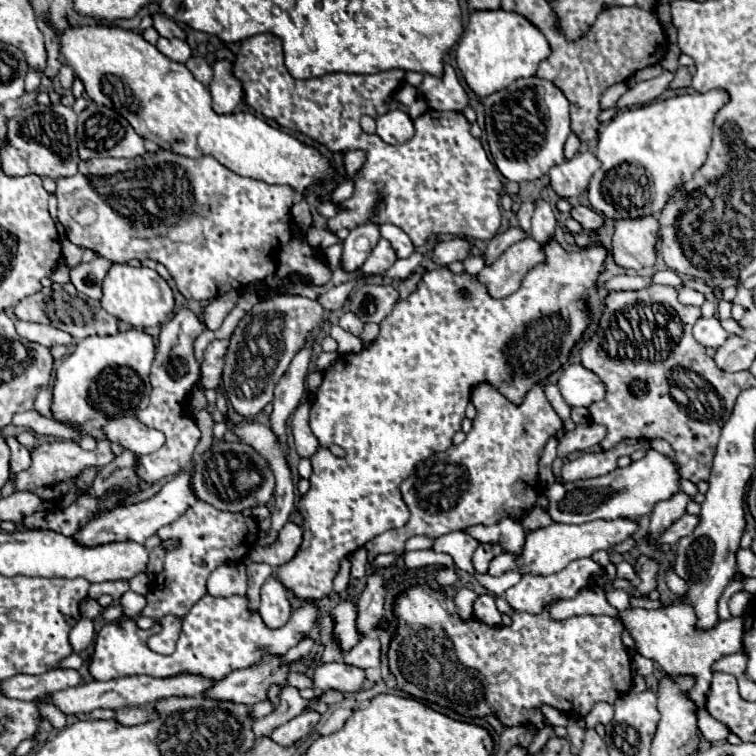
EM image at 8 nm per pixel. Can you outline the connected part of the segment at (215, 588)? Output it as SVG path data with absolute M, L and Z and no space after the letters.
M226 563L212 571L208 577L208 593L212 597L244 595L246 593L246 571L244 563Z

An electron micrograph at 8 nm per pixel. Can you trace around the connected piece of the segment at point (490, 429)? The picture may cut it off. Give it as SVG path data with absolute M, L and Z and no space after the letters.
M478 385L472 391L478 409L466 441L422 461L402 483L400 491L410 509L410 519L400 529L390 529L366 543L370 553L404 555L404 543L414 535L438 539L472 525L496 525L504 517L520 521L542 493L538 461L546 441L562 427L560 417L544 395L542 385L526 393L522 405L512 405L492 385Z

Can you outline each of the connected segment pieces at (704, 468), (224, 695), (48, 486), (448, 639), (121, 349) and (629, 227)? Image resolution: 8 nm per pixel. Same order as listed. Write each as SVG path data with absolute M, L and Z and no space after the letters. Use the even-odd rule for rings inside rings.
M650 285L640 291L614 291L606 299L606 309L600 319L598 331L580 349L582 365L594 371L606 385L606 397L590 405L592 421L608 427L608 435L600 443L600 447L610 449L616 443L620 443L624 437L634 437L634 439L662 437L676 451L680 475L684 479L690 479L692 483L708 479L722 425L728 421L738 393L754 385L754 375L750 371L740 371L735 375L726 373L718 369L714 359L704 353L704 347L698 345L698 341L694 341L692 337L692 325L698 319L700 319L700 309L682 305L678 301L678 293L674 287ZM678 321L682 321L682 333L674 335L678 331ZM676 367L694 371L698 375L676 375Z
M264 655L260 661L256 661L254 665L246 667L246 669L236 669L234 673L226 675L222 681L218 681L210 691L206 691L206 697L218 697L220 701L234 701L234 703L244 703L244 705L254 705L260 701L268 699L268 689L272 685L280 685L280 687L296 687L296 689L306 689L306 687L314 687L310 677L306 677L304 673L294 673L288 665L282 663L280 657L276 655Z
M100 439L94 451L84 451L76 441L52 441L52 443L42 443L36 449L32 449L32 465L22 471L12 475L12 481L16 483L16 489L26 489L30 493L38 493L44 501L54 501L60 499L72 485L74 479L80 471L86 467L102 467L108 465L114 459L114 453L110 451L110 441Z
M410 587L402 593L396 599L394 613L398 617L398 635L390 643L388 663L398 687L428 705L450 709L448 713L456 715L456 719L486 717L492 713L506 727L534 723L540 729L546 723L538 711L540 703L552 705L566 715L576 711L576 715L584 717L594 703L614 703L632 687L632 661L622 643L624 625L606 615L578 615L566 621L552 621L546 607L540 615L516 611L510 627L488 627L478 619L460 619L454 601L450 597L442 599L440 593L428 587Z
M138 329L118 331L116 335L104 335L104 337L94 335L94 337L82 339L76 345L76 349L56 369L56 381L52 387L54 419L64 423L86 423L94 419L98 413L108 413L108 419L134 415L142 401L144 401L144 407L148 405L148 395L152 391L148 375L150 375L150 365L154 361L154 355L156 355L154 337Z
M652 215L646 217L638 217L638 219L618 219L614 225L614 237L612 237L612 253L614 253L614 261L624 267L624 269L644 269L654 265L656 261L656 245L658 239L658 221Z

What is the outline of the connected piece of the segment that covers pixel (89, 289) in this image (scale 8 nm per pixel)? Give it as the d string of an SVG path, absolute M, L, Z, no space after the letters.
M98 255L94 261L80 263L78 267L74 267L70 271L70 279L80 293L84 293L86 297L90 297L94 301L100 301L102 299L102 281L110 267L112 267L112 261Z

